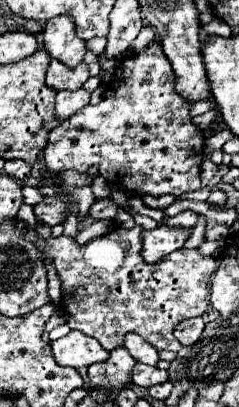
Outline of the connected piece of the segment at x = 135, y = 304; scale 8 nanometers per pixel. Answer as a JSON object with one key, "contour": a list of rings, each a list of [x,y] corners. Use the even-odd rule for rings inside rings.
{"contour":[[[134,226],[132,230],[126,228],[114,228],[102,238],[96,238],[88,242],[86,246],[78,246],[74,238],[60,236],[42,240],[36,236],[36,232],[30,228],[24,234],[26,238],[34,240],[34,244],[40,248],[40,252],[46,256],[50,254],[54,258],[54,266],[58,270],[58,278],[62,282],[62,308],[66,308],[68,314],[68,326],[72,330],[80,330],[92,338],[96,338],[108,352],[124,344],[124,336],[128,332],[140,334],[144,340],[148,340],[156,350],[174,350],[178,352],[182,344],[174,338],[172,330],[178,322],[192,316],[202,316],[208,310],[210,304],[210,278],[216,272],[216,260],[210,256],[202,256],[198,250],[180,248],[178,252],[172,252],[166,260],[158,264],[146,264],[140,254],[142,246],[142,228]]]}

